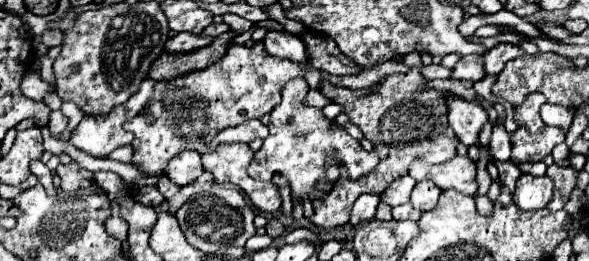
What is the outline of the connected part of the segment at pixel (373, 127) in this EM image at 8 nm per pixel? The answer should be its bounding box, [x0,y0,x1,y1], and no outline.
[310,51,458,229]

